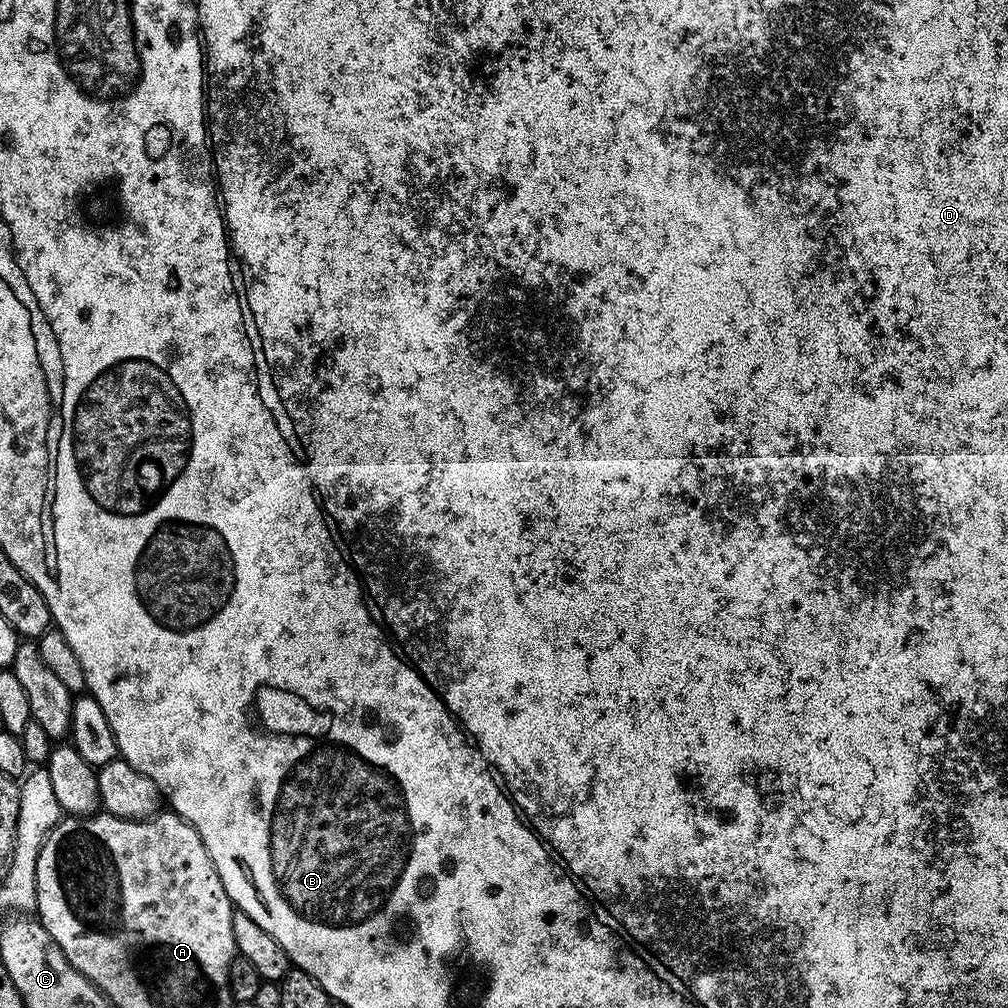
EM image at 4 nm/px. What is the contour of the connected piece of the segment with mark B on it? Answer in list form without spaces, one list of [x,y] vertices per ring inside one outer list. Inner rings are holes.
[[[316,736],[312,744],[304,744],[300,752],[296,752],[296,760],[288,764],[288,772],[280,776],[280,788],[276,788],[276,796],[272,796],[272,812],[268,812],[268,872],[272,872],[272,884],[276,884],[276,896],[300,916],[300,920],[308,920],[308,924],[316,924],[316,928],[332,928],[332,932],[344,932],[344,928],[364,928],[364,924],[372,924],[376,916],[384,916],[384,908],[392,904],[392,896],[396,896],[396,888],[400,888],[400,880],[404,880],[404,872],[408,872],[408,864],[412,864],[412,852],[416,852],[416,820],[412,820],[412,808],[408,808],[408,792],[404,792],[404,784],[400,784],[400,776],[392,772],[392,768],[384,768],[384,764],[376,764],[376,760],[368,760],[360,748],[352,748],[352,744],[344,744],[344,740],[332,740],[332,736]]]

